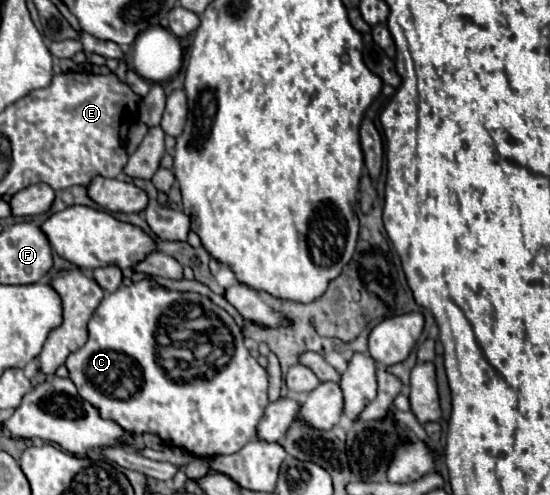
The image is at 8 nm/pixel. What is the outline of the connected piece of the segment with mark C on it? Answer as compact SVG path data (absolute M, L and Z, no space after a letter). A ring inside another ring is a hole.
M142 280L132 286L120 286L116 292L104 296L96 312L92 314L88 322L90 338L80 348L80 352L74 352L66 360L66 368L70 372L70 380L76 384L80 396L88 400L90 404L96 404L100 408L100 416L108 420L116 420L122 428L132 428L138 434L152 432L158 434L164 442L180 446L200 458L212 458L216 454L232 454L238 452L244 444L256 438L256 426L264 414L264 408L268 406L268 378L266 370L250 356L248 348L244 346L244 336L240 332L240 326L234 322L234 318L222 310L216 310L216 304L212 304L208 298L200 294L182 294L166 288L156 288L150 282ZM168 308L184 308L184 316L212 316L216 314L216 324L212 324L216 330L212 330L210 340L214 350L204 358L198 366L198 374L184 372L180 380L172 380L164 368L156 360L156 340L154 330L160 320L160 316Z

